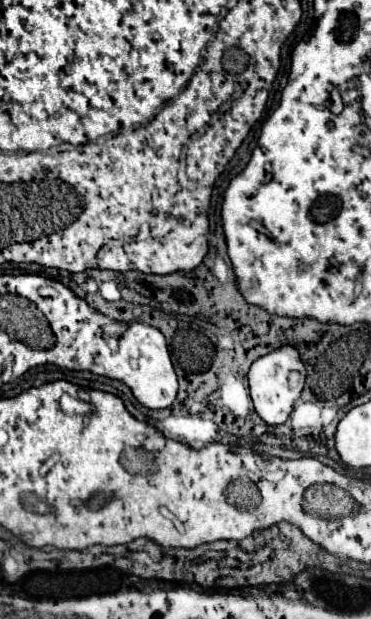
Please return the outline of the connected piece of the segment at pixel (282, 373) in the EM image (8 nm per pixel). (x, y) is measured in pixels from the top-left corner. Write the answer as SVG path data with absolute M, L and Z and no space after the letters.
M281 347L252 363L247 374L250 396L255 411L267 425L281 425L287 421L295 399L301 395L306 375L306 367L297 359L295 347Z

